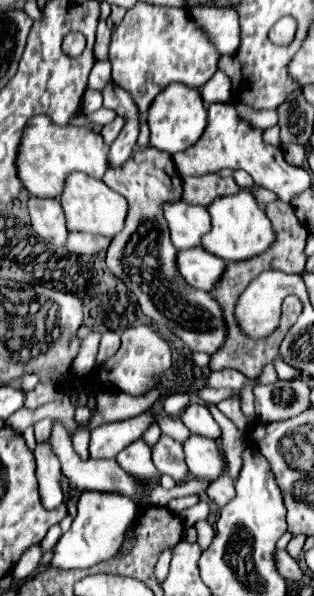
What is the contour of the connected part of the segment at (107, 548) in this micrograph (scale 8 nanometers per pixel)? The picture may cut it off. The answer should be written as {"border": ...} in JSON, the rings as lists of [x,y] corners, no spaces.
{"border":[[[82,493],[78,501],[78,515],[70,527],[70,531],[62,533],[54,547],[54,555],[50,561],[52,569],[68,571],[68,569],[88,569],[100,561],[110,559],[124,541],[124,531],[136,517],[138,505],[122,497],[120,493]]]}

